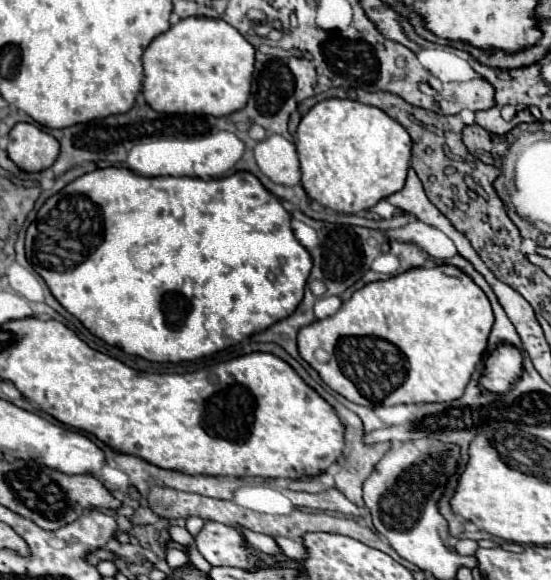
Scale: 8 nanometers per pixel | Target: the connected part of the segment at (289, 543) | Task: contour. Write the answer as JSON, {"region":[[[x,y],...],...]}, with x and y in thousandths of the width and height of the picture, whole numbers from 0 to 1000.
{"region":[[[503,926],[499,933],[506,936],[506,943],[514,947],[514,953],[521,960],[543,964],[543,967],[557,964],[557,943],[550,940],[550,933],[532,933],[532,929],[521,929],[521,926]]]}

